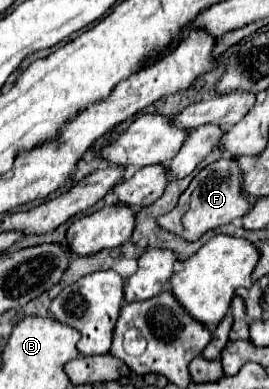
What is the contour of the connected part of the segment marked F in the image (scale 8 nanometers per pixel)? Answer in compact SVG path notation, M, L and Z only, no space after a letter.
M220 158L208 164L192 178L190 186L182 192L174 210L158 218L158 224L164 230L176 232L178 236L194 242L202 238L208 230L214 230L222 224L230 224L232 220L242 218L252 208L252 202L244 198L242 178L244 178L244 172L238 168L238 158Z

